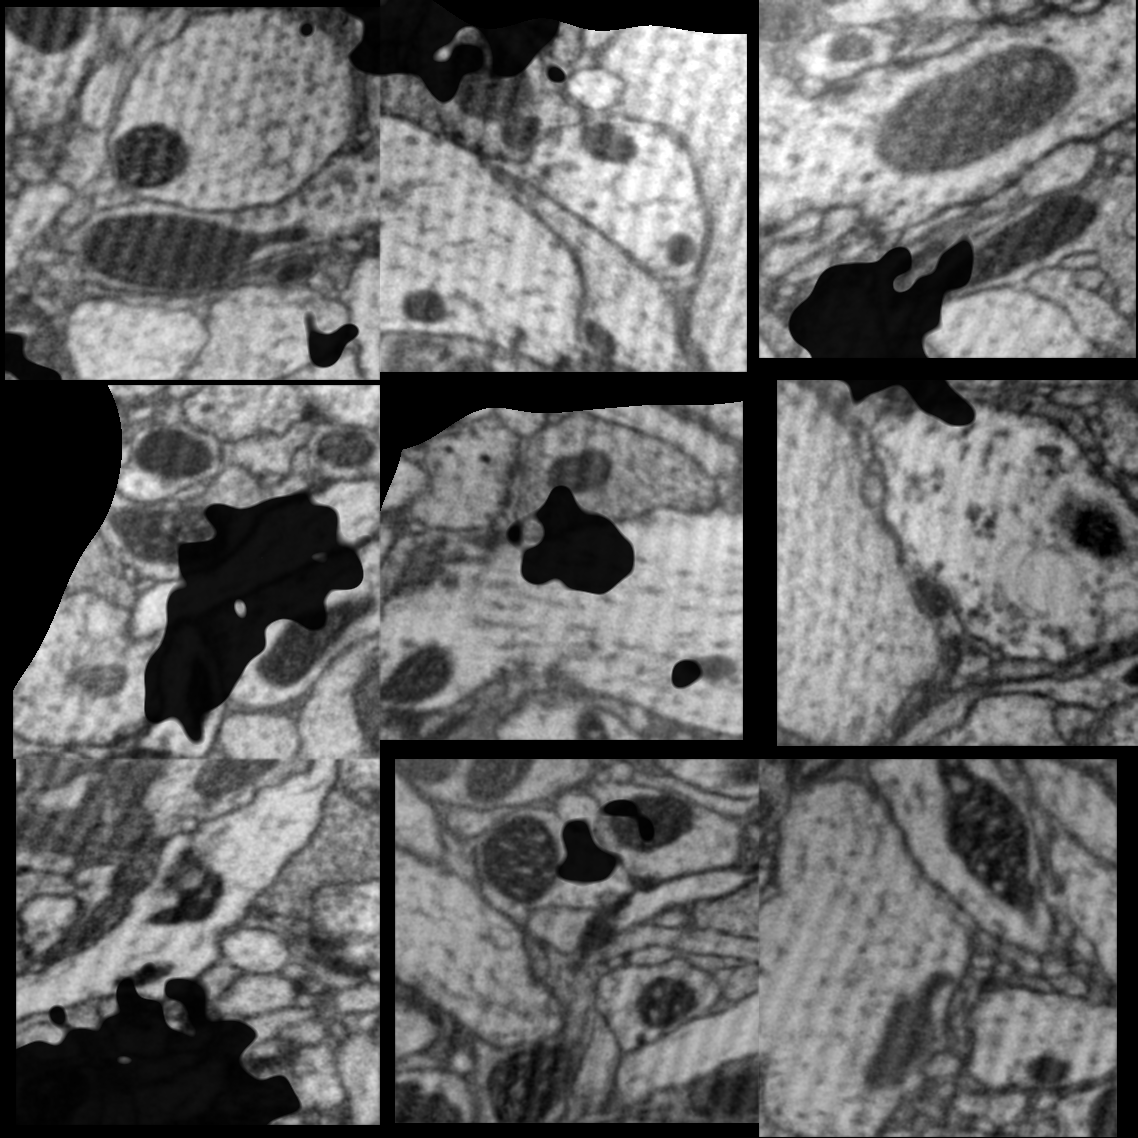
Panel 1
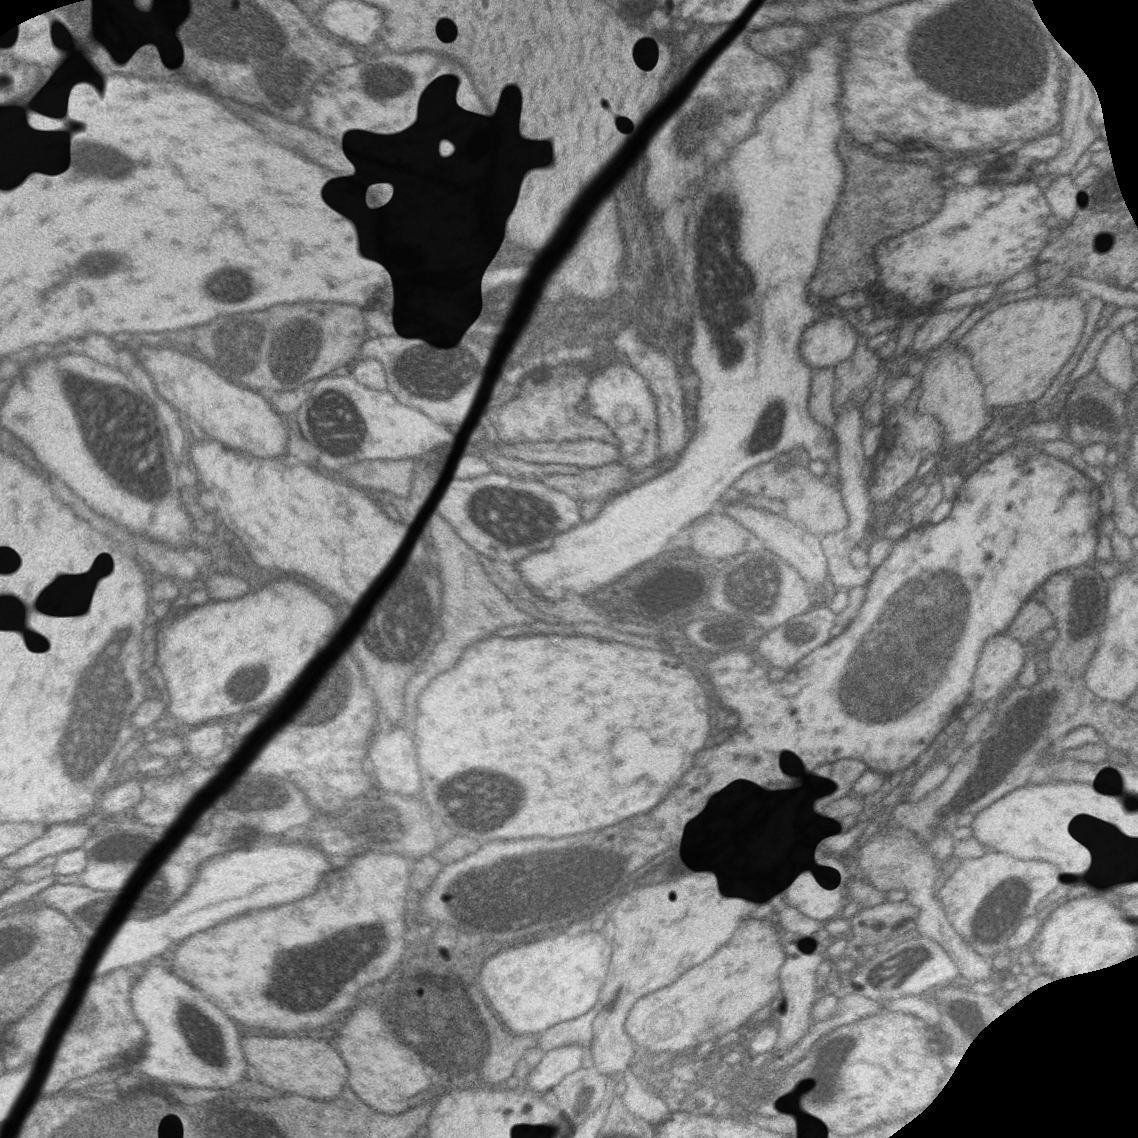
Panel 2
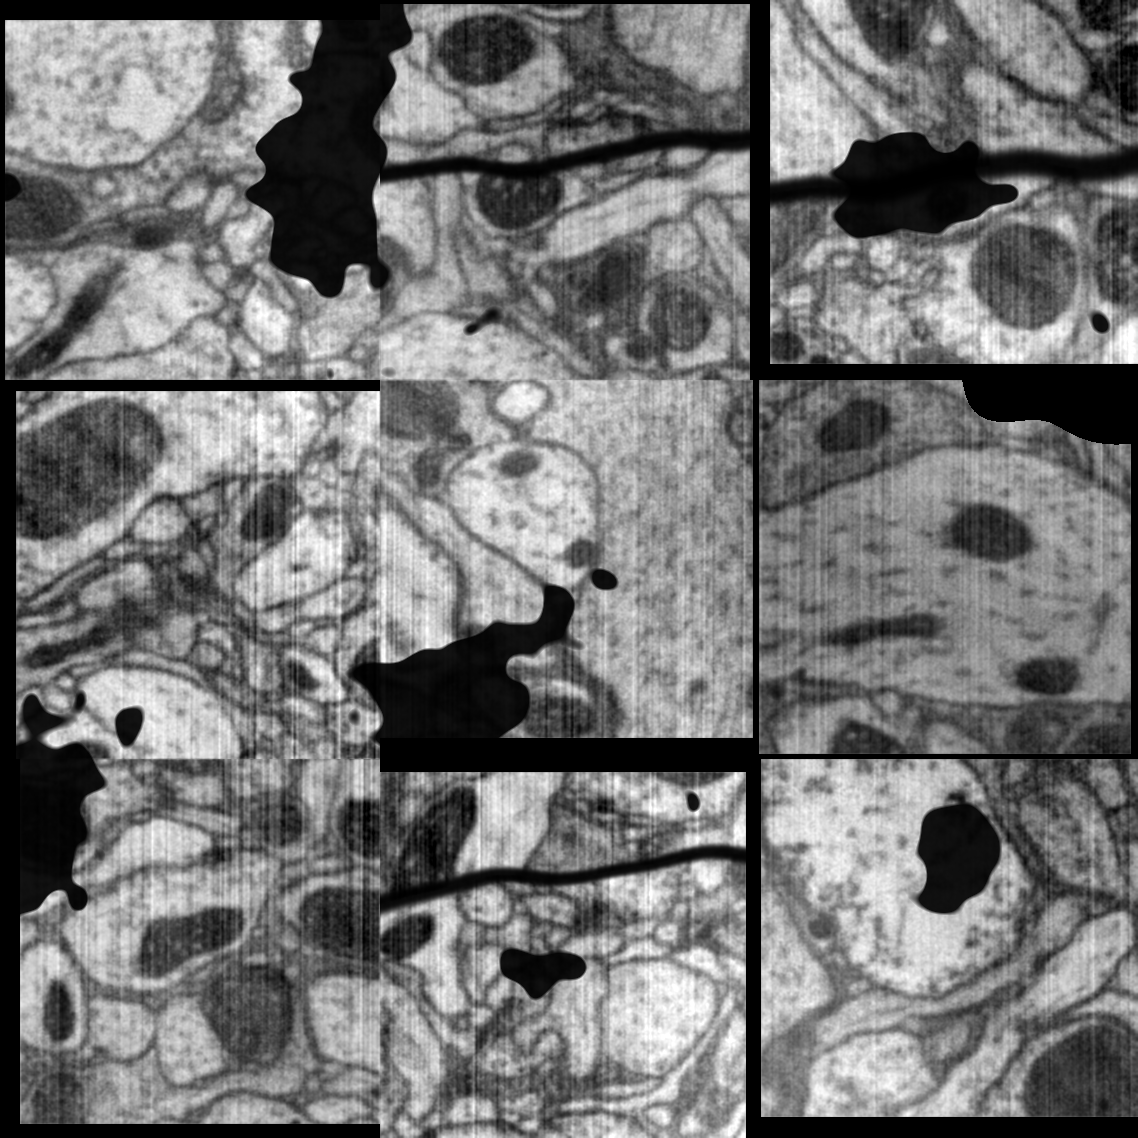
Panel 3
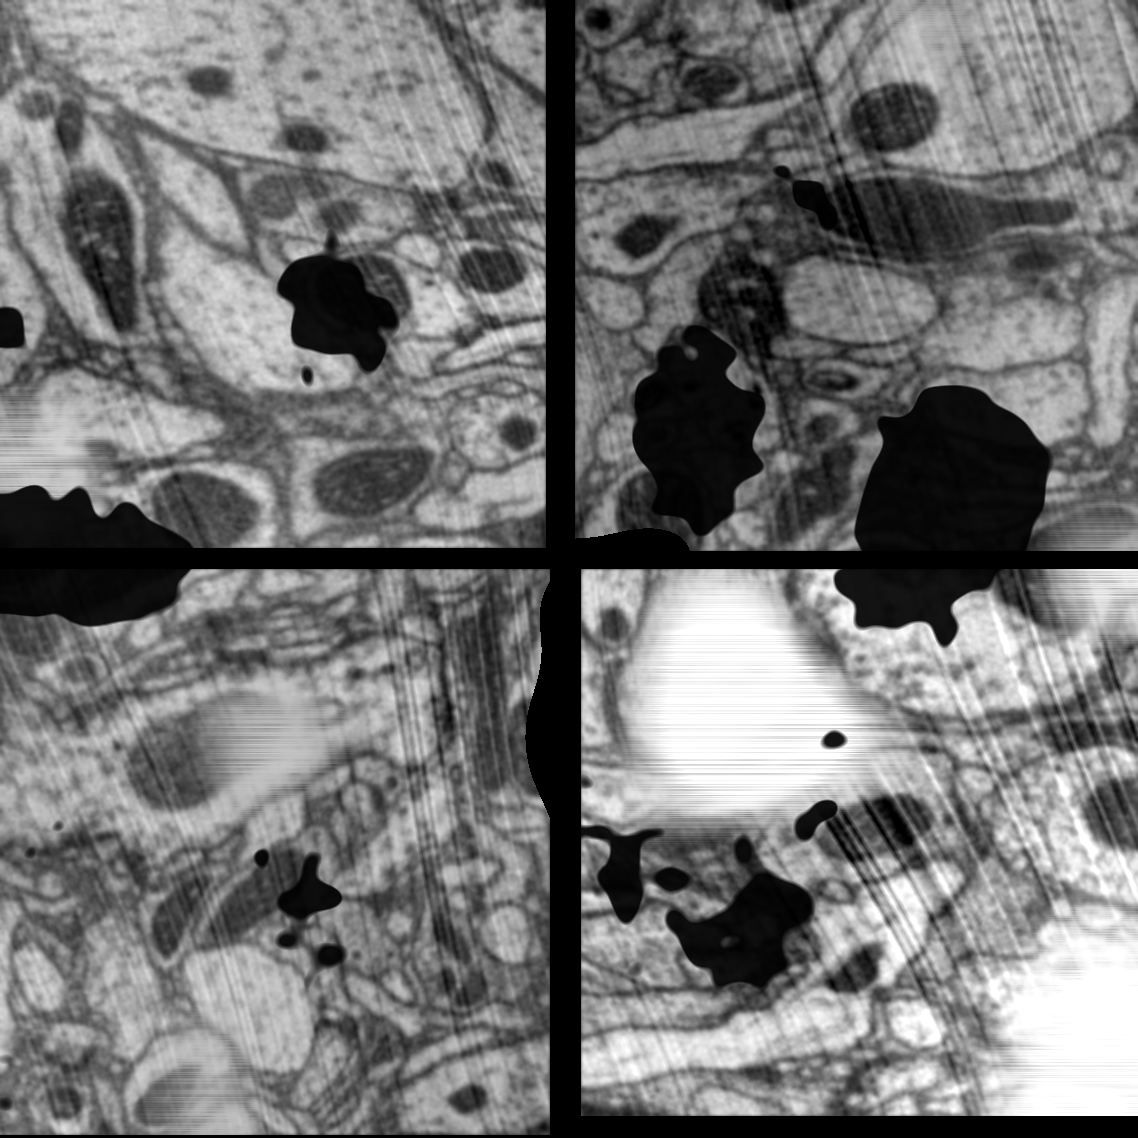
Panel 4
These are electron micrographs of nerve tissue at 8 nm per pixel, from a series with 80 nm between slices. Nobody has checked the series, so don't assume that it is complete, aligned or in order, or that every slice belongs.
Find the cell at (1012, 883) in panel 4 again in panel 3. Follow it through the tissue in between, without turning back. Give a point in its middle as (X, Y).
(576, 853)

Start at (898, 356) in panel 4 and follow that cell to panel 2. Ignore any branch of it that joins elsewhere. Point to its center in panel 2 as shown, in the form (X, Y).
(580, 1031)

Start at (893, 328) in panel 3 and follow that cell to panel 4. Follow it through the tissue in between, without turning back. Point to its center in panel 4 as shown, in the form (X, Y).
(602, 4)

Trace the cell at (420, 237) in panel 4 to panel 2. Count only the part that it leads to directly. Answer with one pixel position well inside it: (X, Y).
(372, 374)

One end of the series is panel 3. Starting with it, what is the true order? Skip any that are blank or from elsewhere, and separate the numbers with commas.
3, 2, 1, 4

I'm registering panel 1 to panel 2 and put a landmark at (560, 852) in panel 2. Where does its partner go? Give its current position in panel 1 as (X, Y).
(188, 225)

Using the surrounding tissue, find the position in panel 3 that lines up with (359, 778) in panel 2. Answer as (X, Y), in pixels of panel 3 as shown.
(286, 777)

